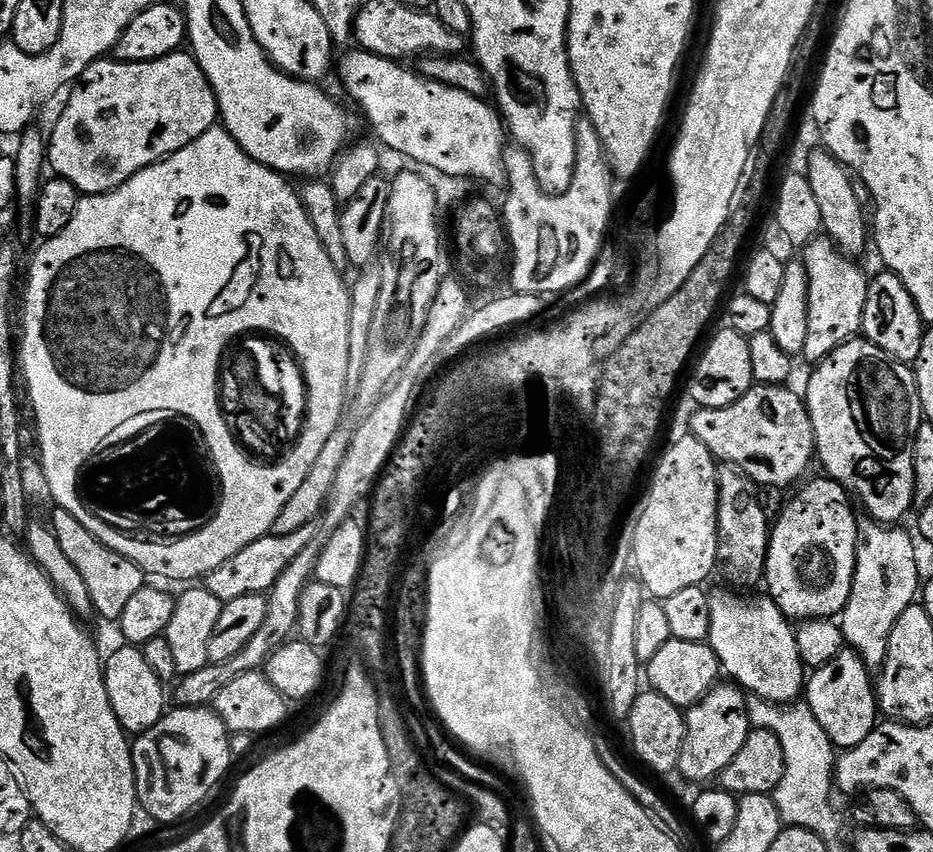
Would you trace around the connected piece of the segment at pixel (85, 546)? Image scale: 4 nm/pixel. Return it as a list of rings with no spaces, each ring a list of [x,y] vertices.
[[[53,507],[51,511],[52,533],[58,538],[58,546],[62,546],[66,558],[70,558],[70,563],[77,568],[78,574],[82,574],[86,590],[90,590],[95,615],[112,622],[119,621],[122,610],[126,610],[127,604],[134,599],[134,594],[146,587],[144,572],[137,564],[130,562],[130,558],[124,553],[98,542],[98,538],[94,538],[94,534],[90,534],[90,530],[82,526],[81,517],[75,511],[58,507]]]

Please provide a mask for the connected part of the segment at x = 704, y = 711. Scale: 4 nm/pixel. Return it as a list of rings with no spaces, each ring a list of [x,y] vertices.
[[[731,683],[723,684],[711,688],[698,704],[687,709],[678,772],[688,780],[715,781],[720,772],[730,766],[734,754],[742,750],[742,742],[748,737],[750,725],[745,693]]]

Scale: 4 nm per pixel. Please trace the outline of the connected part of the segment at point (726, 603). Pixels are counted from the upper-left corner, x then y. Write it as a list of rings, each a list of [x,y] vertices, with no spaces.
[[[722,588],[711,589],[708,595],[711,620],[708,643],[715,650],[721,669],[727,675],[729,673],[733,677],[730,678],[741,689],[754,695],[757,699],[785,706],[795,703],[803,695],[806,686],[806,665],[801,655],[798,654],[797,638],[791,621],[782,614],[780,607],[771,600],[771,597],[752,598],[750,594]]]

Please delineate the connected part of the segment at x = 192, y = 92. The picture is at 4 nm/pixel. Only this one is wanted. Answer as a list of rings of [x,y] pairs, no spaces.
[[[184,50],[137,64],[122,64],[115,58],[96,60],[81,74],[67,96],[68,101],[46,144],[46,160],[59,179],[70,182],[85,196],[101,196],[114,191],[134,178],[134,174],[202,138],[218,120],[214,90],[196,57]]]

